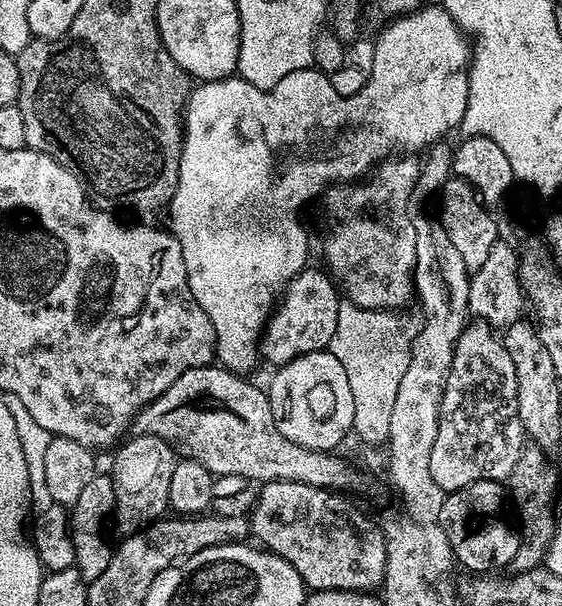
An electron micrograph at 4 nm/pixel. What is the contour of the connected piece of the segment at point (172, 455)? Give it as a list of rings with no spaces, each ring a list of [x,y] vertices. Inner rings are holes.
[[[138,433],[131,441],[125,441],[113,450],[114,466],[108,473],[114,479],[113,520],[118,520],[122,535],[133,535],[167,512],[168,486],[172,484],[172,471],[176,471],[180,457],[175,446],[155,433]]]

